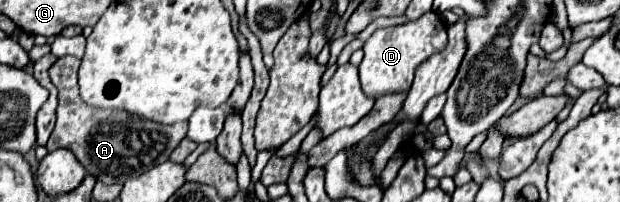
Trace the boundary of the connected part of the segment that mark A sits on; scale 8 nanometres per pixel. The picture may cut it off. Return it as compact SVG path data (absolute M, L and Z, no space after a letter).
M59 57L55 65L51 65L49 69L51 83L59 89L59 107L57 107L57 125L47 141L47 149L55 151L59 147L65 147L73 151L79 163L85 167L85 171L107 185L125 183L129 177L137 177L143 171L149 171L151 167L167 161L173 149L185 137L187 121L175 125L161 125L129 117L125 111L97 109L85 105L79 97L77 85L79 63L81 61L77 57Z

